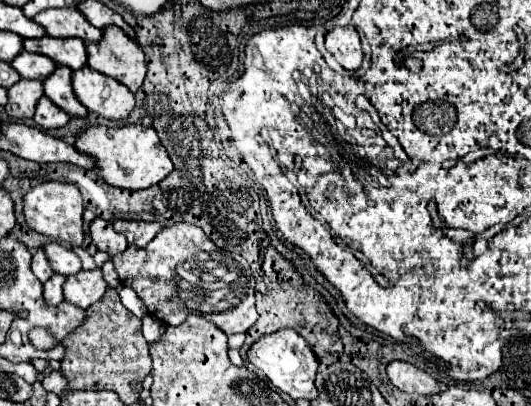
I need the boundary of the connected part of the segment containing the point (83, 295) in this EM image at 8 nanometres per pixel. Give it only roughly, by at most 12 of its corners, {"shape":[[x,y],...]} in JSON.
{"shape":[[99,267],[67,277],[65,301],[87,309],[103,297]]}

